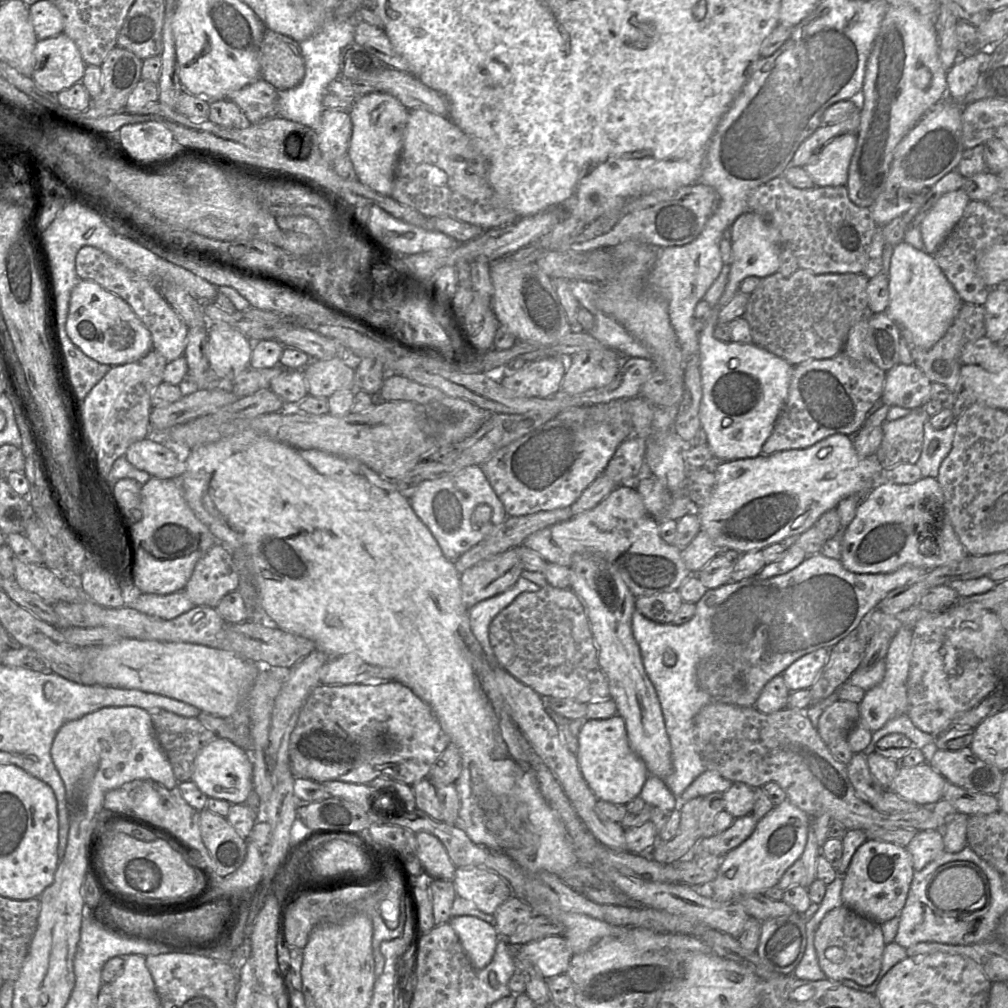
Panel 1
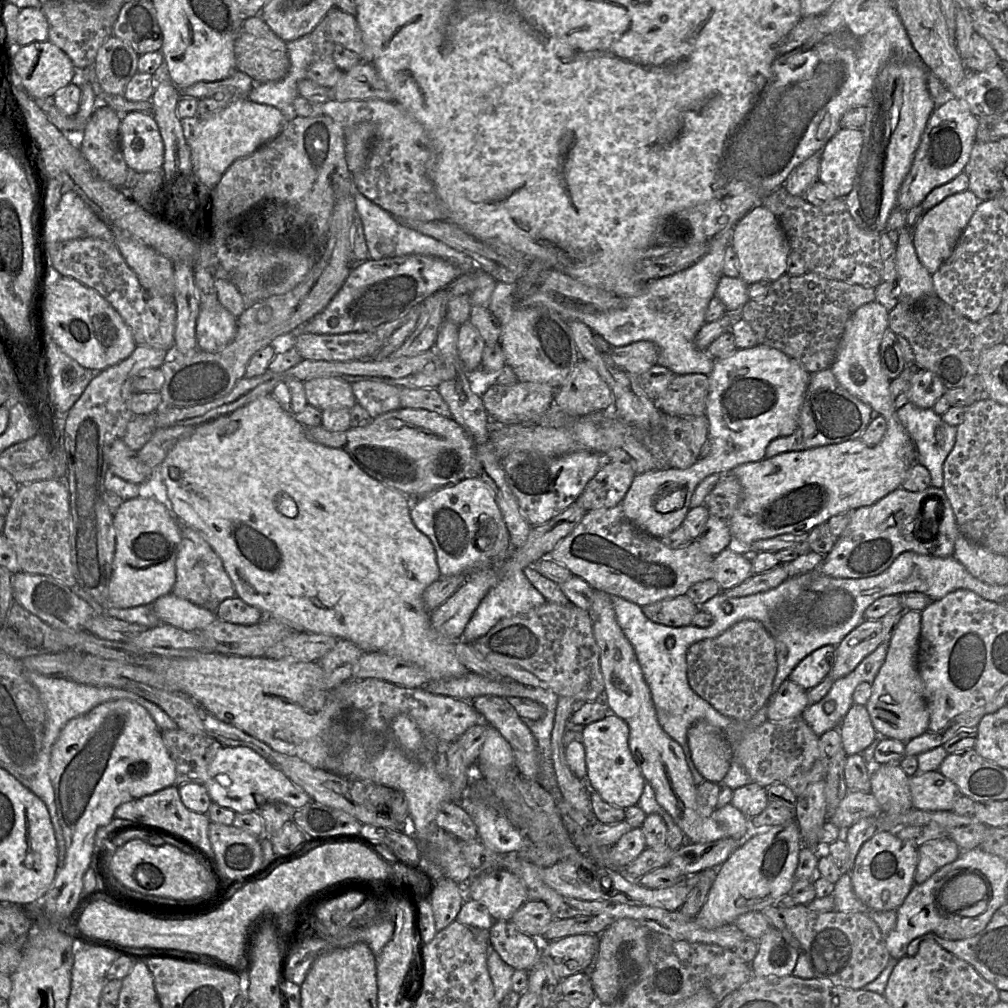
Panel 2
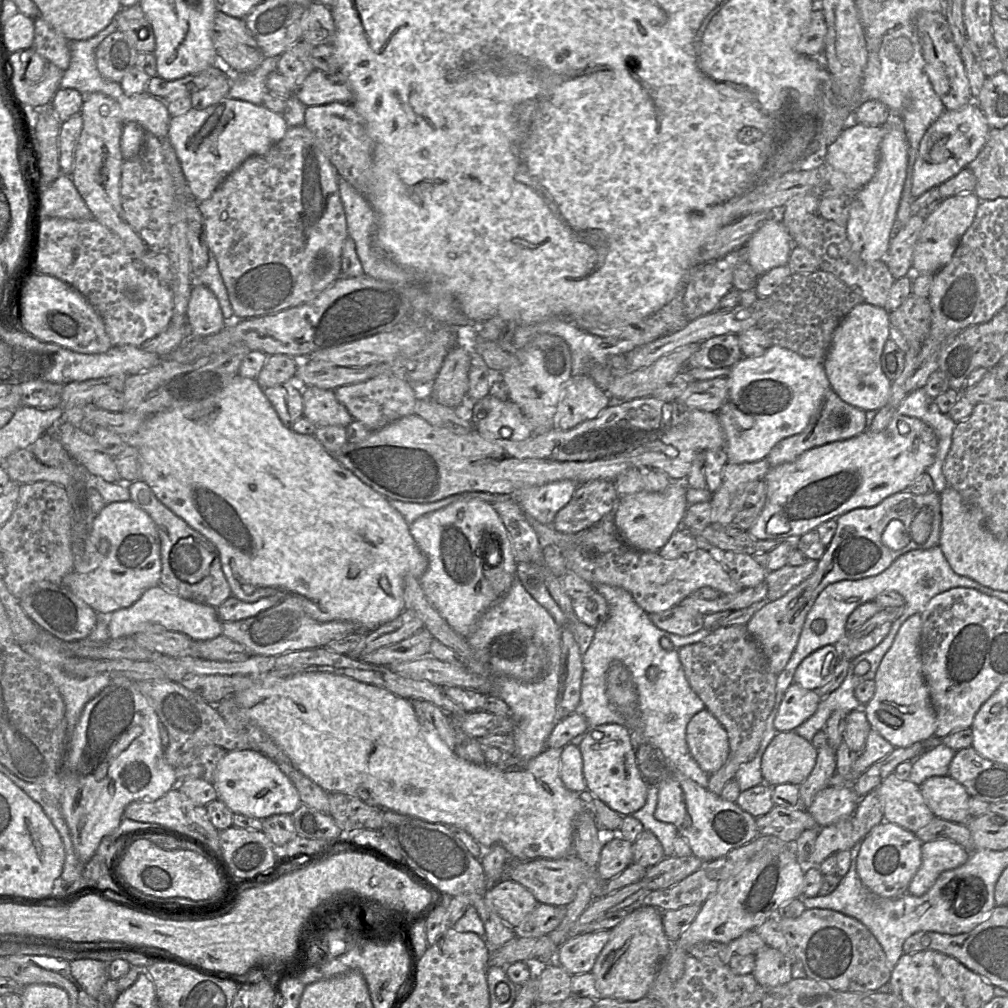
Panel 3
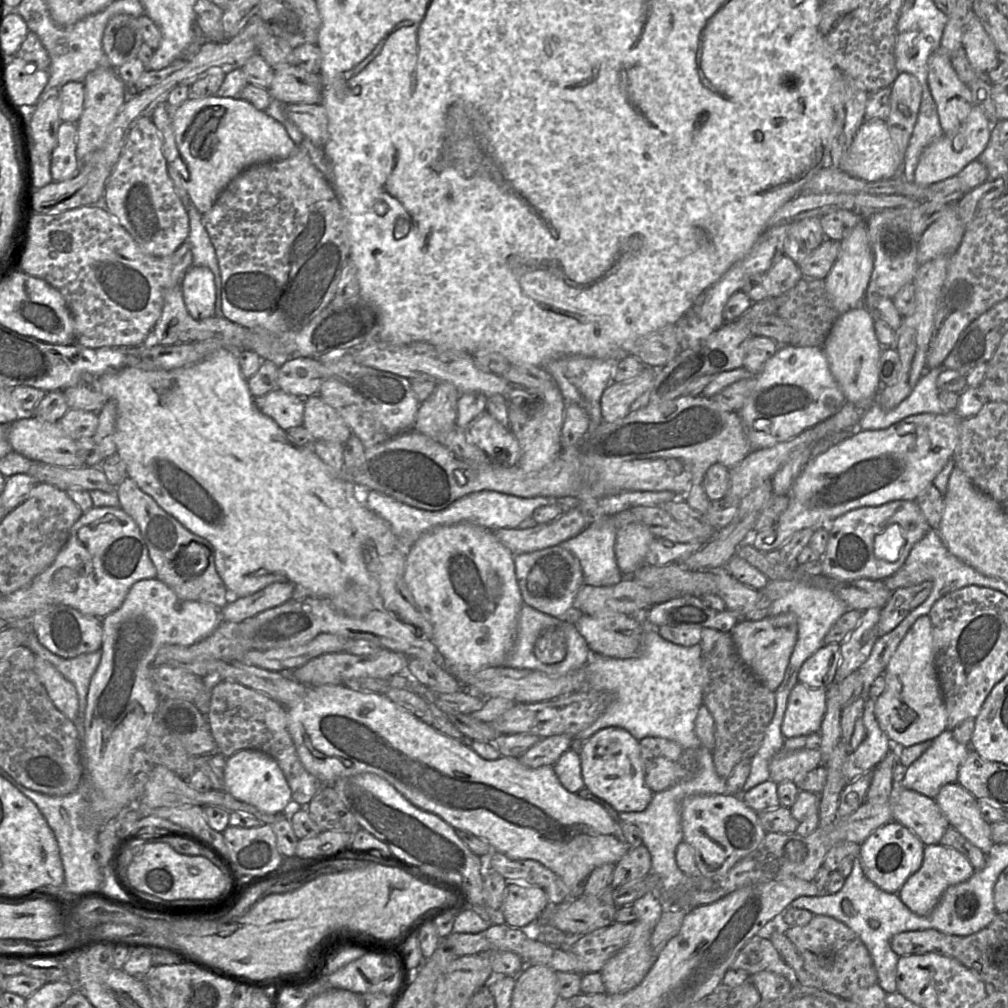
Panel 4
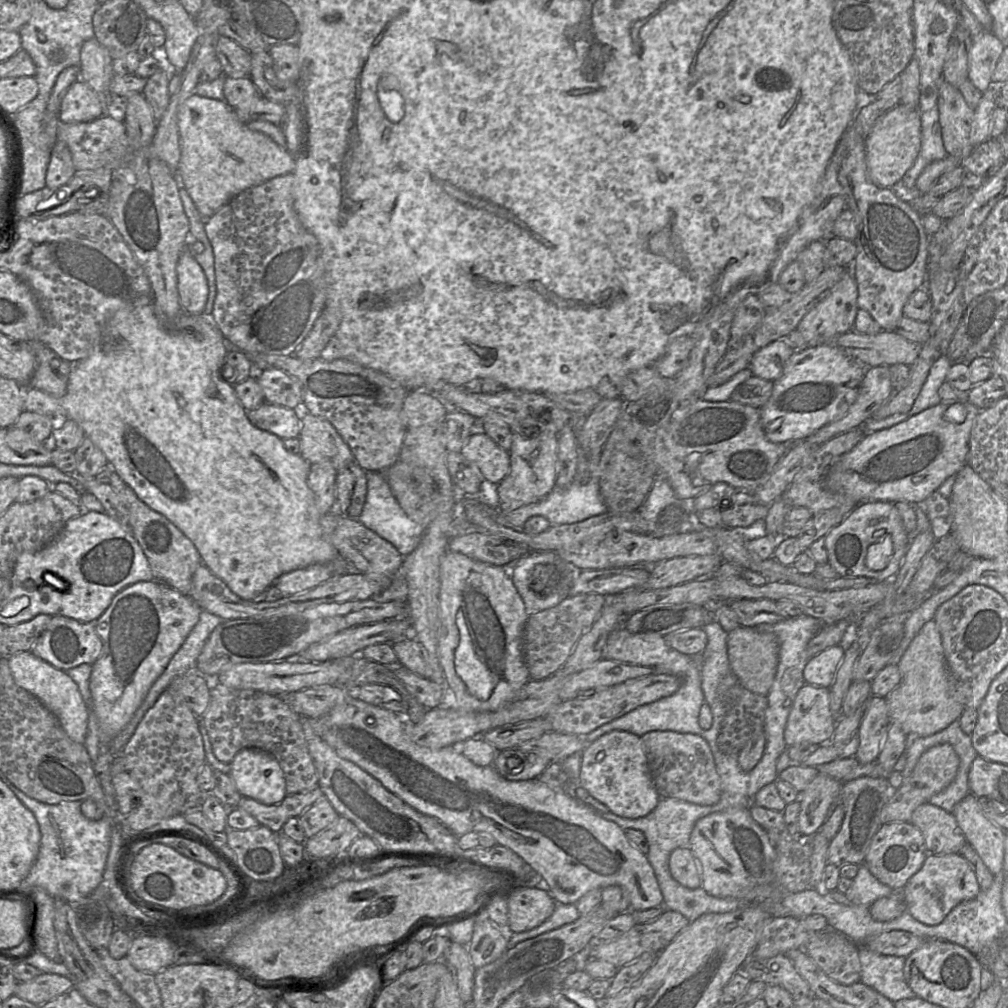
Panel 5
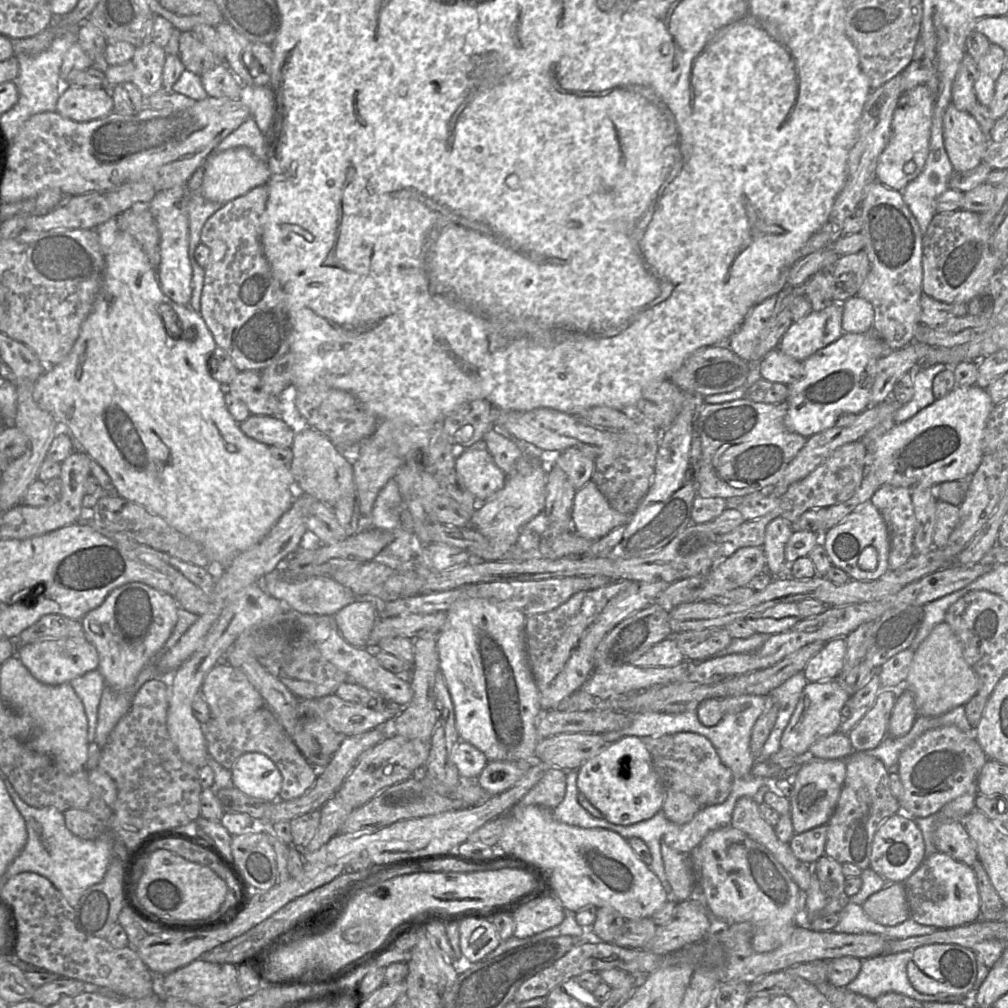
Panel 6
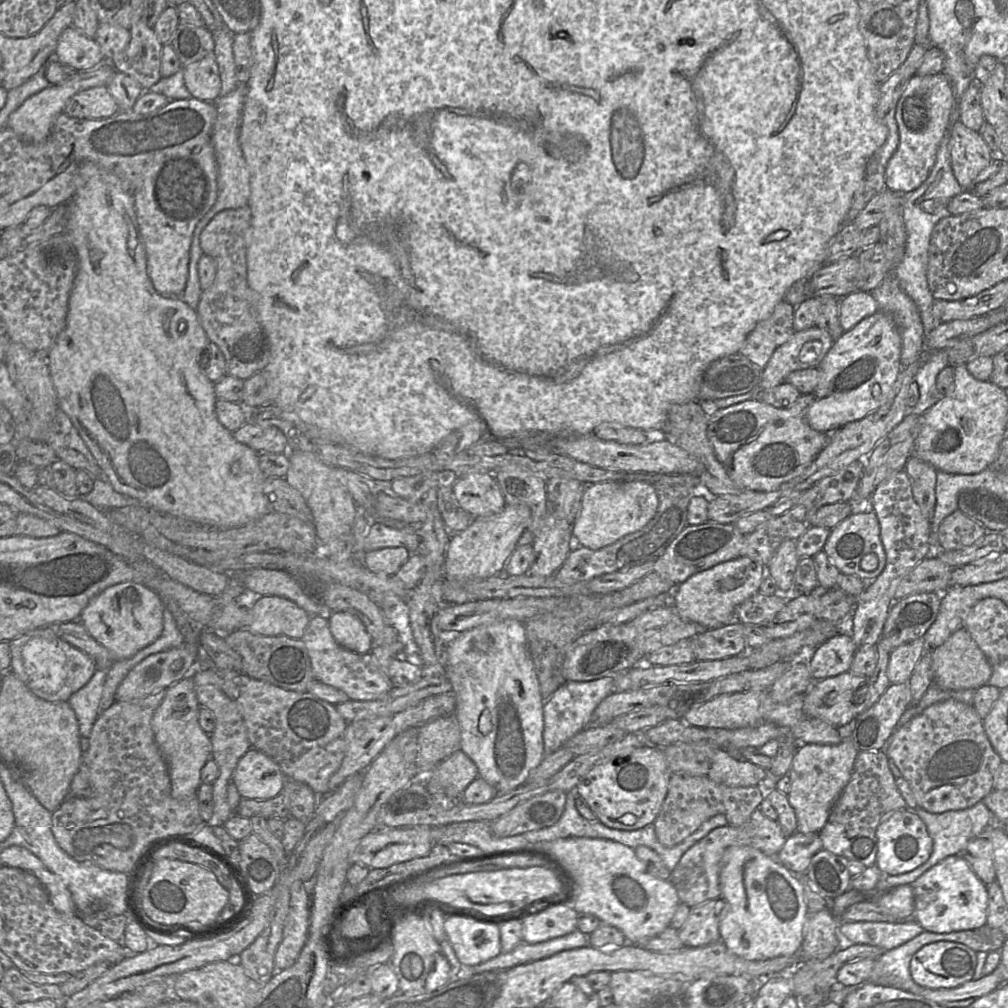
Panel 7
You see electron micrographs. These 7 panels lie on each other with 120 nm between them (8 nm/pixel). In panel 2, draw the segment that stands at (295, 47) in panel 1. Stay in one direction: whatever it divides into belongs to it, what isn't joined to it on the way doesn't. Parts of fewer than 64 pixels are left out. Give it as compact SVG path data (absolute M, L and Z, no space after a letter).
M260 16L244 19L234 43L234 58L236 68L251 77L256 83L281 80L290 69L287 42L278 37Z

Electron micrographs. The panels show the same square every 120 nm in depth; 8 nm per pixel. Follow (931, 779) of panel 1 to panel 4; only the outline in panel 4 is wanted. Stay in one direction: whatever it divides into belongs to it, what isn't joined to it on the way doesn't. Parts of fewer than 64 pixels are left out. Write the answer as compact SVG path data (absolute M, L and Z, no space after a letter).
M957 782L942 786L934 800L950 827L987 855L994 843L990 824L983 819L978 800Z

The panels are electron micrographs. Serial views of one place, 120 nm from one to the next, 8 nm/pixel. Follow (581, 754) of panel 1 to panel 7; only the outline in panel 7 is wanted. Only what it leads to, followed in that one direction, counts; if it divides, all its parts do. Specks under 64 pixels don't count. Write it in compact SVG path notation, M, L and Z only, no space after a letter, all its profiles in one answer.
M627 747L595 765L578 783L576 791L602 824L633 831L654 823L672 774L661 747Z

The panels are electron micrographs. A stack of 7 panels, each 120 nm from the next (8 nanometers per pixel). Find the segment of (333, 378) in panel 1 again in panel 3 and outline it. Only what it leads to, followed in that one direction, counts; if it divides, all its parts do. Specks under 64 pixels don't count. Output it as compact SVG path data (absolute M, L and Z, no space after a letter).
M310 386L302 390L303 416L316 427L338 425L347 427L353 420L347 408L341 404L334 390L324 390Z

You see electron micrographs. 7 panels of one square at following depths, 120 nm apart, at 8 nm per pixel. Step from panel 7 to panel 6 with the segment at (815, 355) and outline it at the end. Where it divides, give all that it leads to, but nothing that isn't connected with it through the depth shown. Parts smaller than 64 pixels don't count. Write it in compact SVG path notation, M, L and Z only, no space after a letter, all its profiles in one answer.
M833 303L821 311L812 310L791 324L777 348L803 362L842 336L842 315L842 303Z

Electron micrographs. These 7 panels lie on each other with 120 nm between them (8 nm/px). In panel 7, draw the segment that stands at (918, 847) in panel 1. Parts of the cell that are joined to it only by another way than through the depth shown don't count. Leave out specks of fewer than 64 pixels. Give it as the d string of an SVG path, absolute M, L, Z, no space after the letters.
M951 855L911 883L914 892L913 919L925 931L950 933L978 929L986 924L988 894L984 884L961 855Z

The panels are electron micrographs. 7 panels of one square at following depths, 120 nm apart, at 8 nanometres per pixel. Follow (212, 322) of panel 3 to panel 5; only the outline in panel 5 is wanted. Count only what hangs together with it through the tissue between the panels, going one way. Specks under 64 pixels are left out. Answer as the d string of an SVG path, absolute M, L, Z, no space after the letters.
M186 248L179 256L176 272L182 308L190 314L200 315L208 298L208 282L202 267Z

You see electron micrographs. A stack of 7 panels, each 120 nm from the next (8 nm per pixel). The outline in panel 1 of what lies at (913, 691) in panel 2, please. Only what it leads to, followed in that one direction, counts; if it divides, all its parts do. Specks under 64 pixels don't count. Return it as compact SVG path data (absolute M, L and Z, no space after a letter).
M901 627L891 640L885 657L885 675L882 681L866 691L859 704L860 720L872 731L882 728L886 722L907 713L907 679L912 657L913 627Z

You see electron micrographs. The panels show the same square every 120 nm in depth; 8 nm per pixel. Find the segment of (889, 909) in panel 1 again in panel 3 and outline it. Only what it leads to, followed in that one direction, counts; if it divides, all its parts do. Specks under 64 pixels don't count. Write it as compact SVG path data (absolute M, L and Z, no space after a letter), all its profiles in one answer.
M894 823L876 825L858 845L856 871L861 882L875 894L897 898L905 894L921 863L922 842L915 833Z

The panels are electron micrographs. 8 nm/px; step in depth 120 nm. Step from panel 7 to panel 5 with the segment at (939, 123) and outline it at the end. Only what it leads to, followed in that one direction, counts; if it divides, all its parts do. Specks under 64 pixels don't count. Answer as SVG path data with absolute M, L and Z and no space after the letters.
M901 104L885 112L874 124L865 139L866 164L873 183L884 188L897 185L913 165L921 148L921 121L919 109Z

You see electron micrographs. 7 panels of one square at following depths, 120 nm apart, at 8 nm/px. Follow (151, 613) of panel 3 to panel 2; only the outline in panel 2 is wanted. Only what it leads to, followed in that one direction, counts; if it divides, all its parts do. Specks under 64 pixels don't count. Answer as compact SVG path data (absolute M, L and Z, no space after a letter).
M168 593L152 604L160 624L169 624L185 631L201 631L216 618L216 612L198 606L175 594Z

